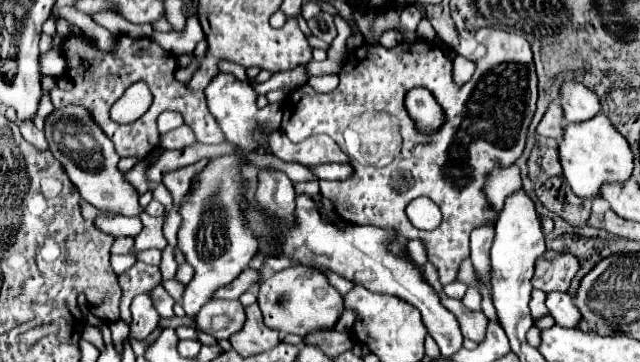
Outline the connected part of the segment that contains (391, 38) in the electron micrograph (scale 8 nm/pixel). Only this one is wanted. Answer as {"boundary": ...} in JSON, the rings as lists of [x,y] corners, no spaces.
{"boundary":[[[389,30],[385,32],[379,39],[379,44],[386,48],[393,48],[394,46],[401,43],[403,40],[400,33]]]}

